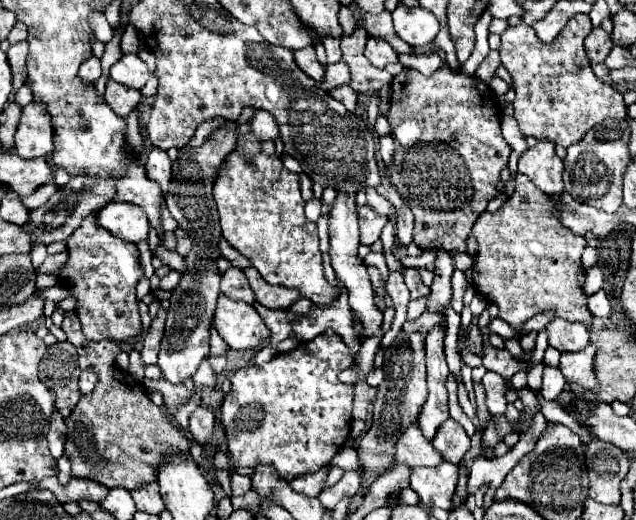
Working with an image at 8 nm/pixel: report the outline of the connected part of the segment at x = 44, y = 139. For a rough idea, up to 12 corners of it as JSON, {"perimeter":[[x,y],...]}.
{"perimeter":[[28,103],[16,131],[22,159],[54,149],[50,117]]}

